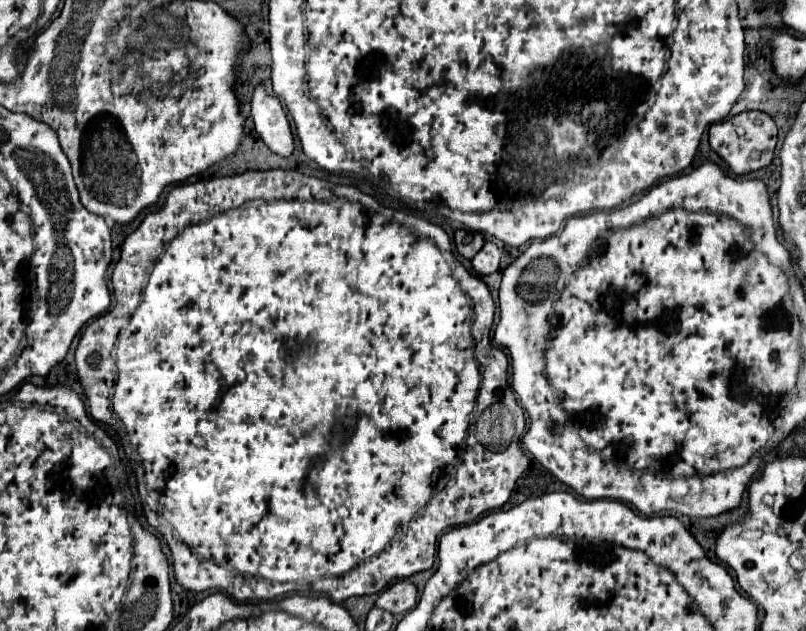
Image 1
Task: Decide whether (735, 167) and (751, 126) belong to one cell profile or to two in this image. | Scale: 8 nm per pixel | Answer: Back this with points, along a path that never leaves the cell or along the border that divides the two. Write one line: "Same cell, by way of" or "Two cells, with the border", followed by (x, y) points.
Same cell, by way of (755, 142)

